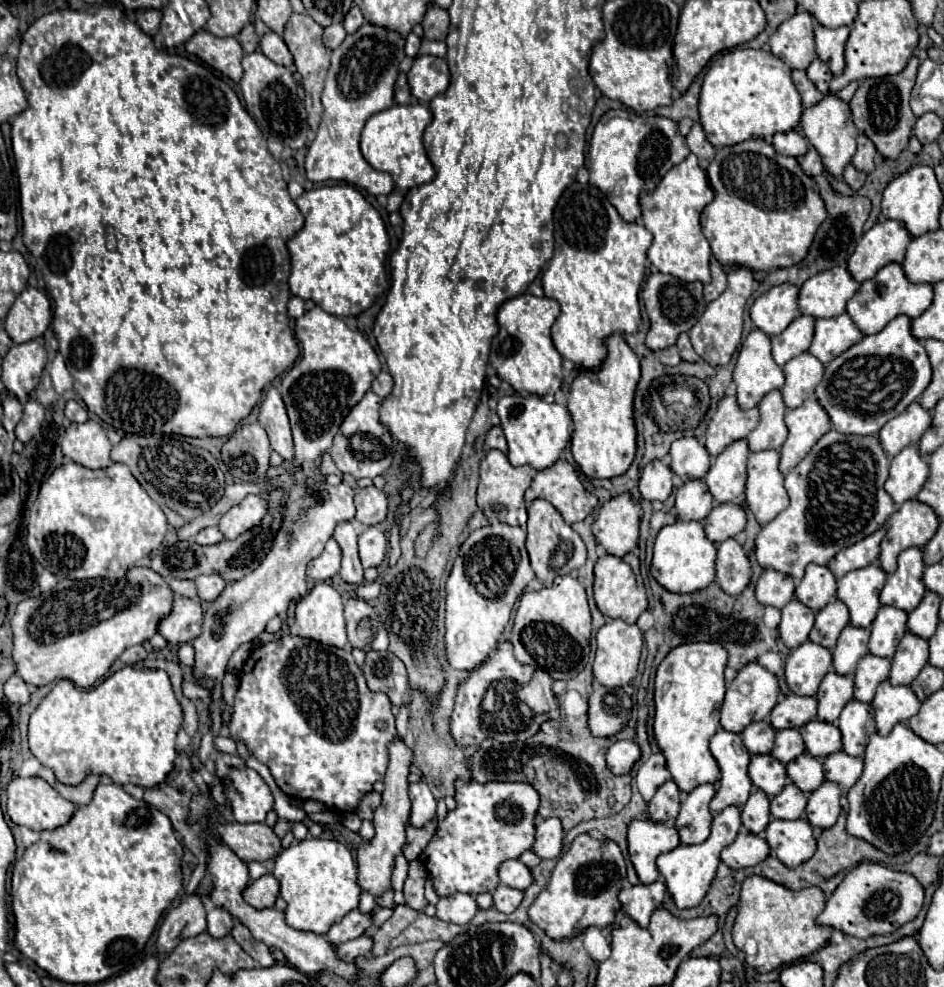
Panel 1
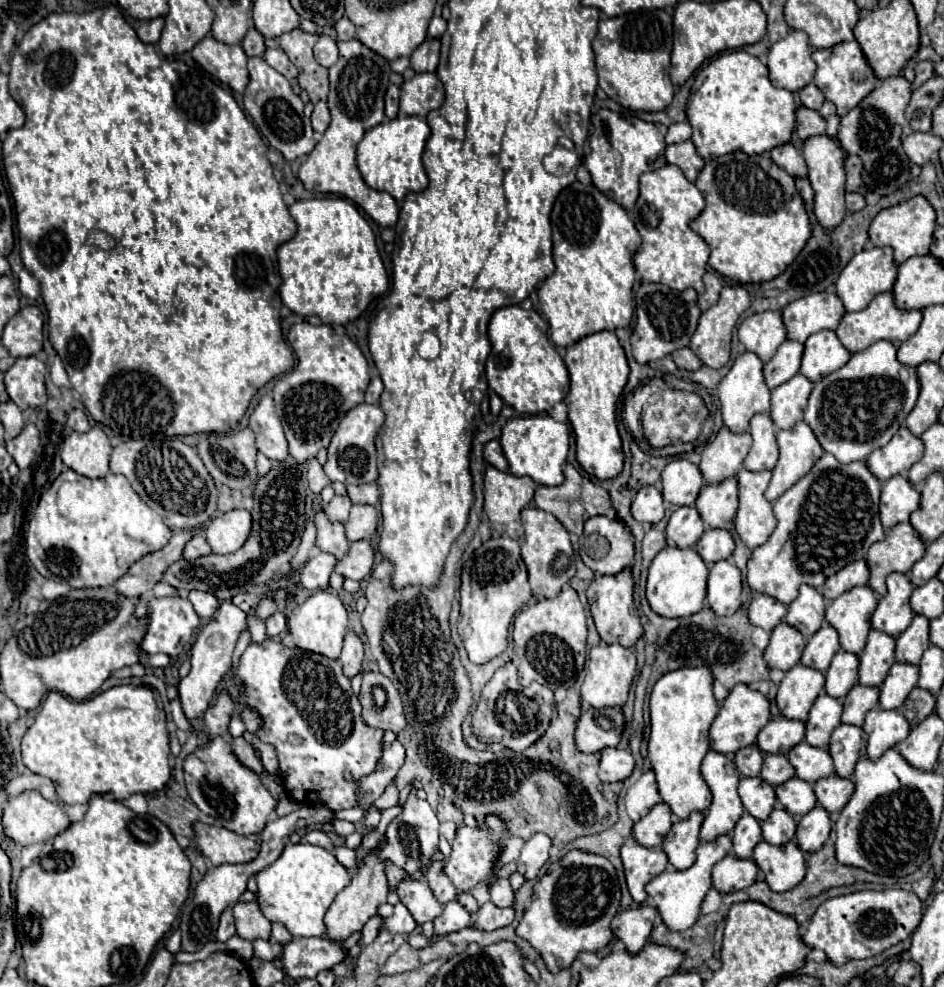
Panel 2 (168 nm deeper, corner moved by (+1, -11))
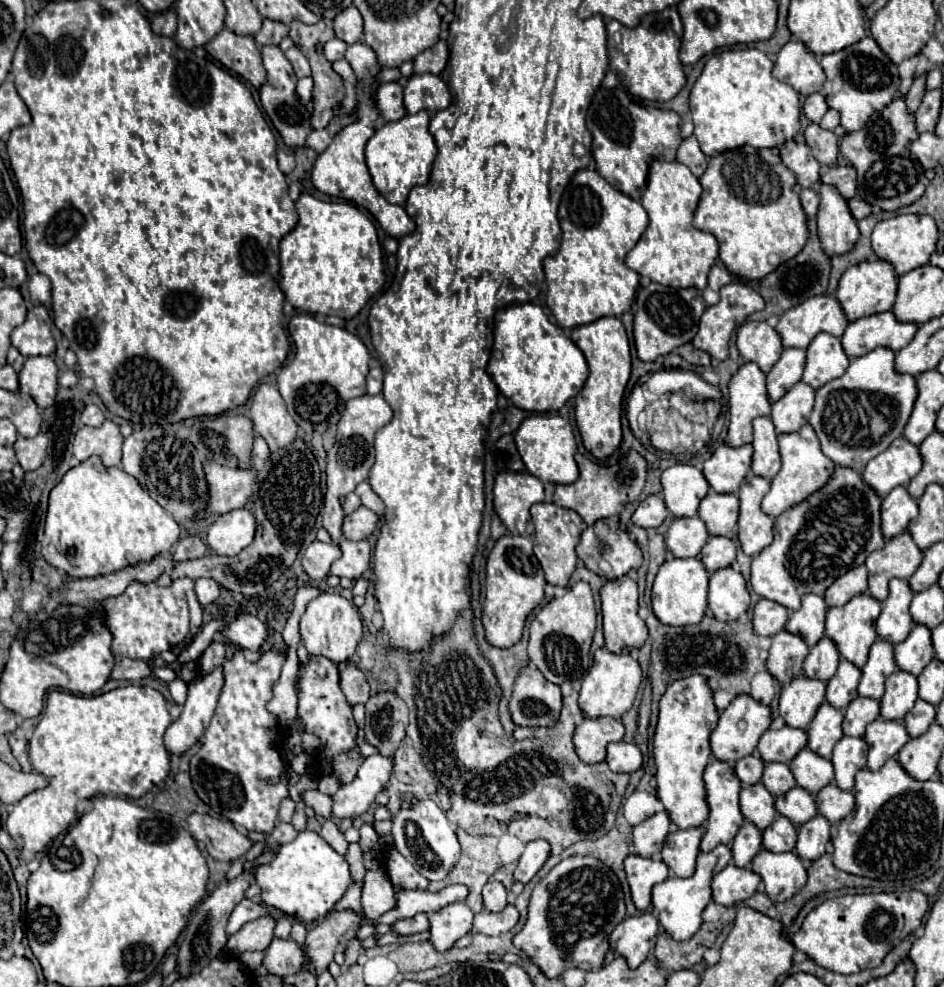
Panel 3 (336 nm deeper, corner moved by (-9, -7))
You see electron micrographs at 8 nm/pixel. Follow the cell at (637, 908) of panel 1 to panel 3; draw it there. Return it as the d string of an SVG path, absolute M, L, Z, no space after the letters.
M640 912L622 920L610 934L610 946L628 960L630 968L638 968L650 954L652 942L658 934L658 918L654 912Z

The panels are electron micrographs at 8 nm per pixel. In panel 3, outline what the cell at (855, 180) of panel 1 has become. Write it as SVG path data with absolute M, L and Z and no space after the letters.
M858 198L848 200L848 208L850 208L850 212L852 212L852 216L856 220L862 220L862 218L866 218L872 212L872 206L866 204L866 200L858 200Z

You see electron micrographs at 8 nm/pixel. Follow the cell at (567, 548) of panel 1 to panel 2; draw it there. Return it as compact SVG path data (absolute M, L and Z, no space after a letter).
M534 506L524 508L522 524L526 530L524 542L522 542L522 560L528 568L528 580L530 580L532 592L534 592L534 596L554 598L554 596L558 596L562 586L576 574L570 534L556 516L542 512Z

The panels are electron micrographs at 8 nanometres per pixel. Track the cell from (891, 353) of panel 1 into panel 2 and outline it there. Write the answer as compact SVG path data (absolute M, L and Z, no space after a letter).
M880 340L852 354L846 366L814 384L808 408L804 410L804 422L812 428L824 452L842 464L850 464L866 460L872 450L890 442L914 408L918 394L920 384L916 370L896 360L896 346L892 342Z

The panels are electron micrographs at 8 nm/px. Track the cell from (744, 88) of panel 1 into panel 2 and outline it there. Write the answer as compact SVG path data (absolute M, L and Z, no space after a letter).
M730 50L718 54L702 66L688 96L686 116L692 126L692 142L696 146L696 152L704 160L712 160L716 156L736 152L740 148L746 154L762 154L780 144L790 142L796 122L796 100L792 92L772 86L772 82L768 80L768 68L756 56L750 56L744 50Z

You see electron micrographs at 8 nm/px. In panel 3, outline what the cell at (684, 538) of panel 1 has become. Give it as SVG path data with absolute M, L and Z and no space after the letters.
M700 558L666 560L660 566L652 586L652 608L658 620L670 626L698 624L708 608L708 580L710 580L710 572L706 570Z

